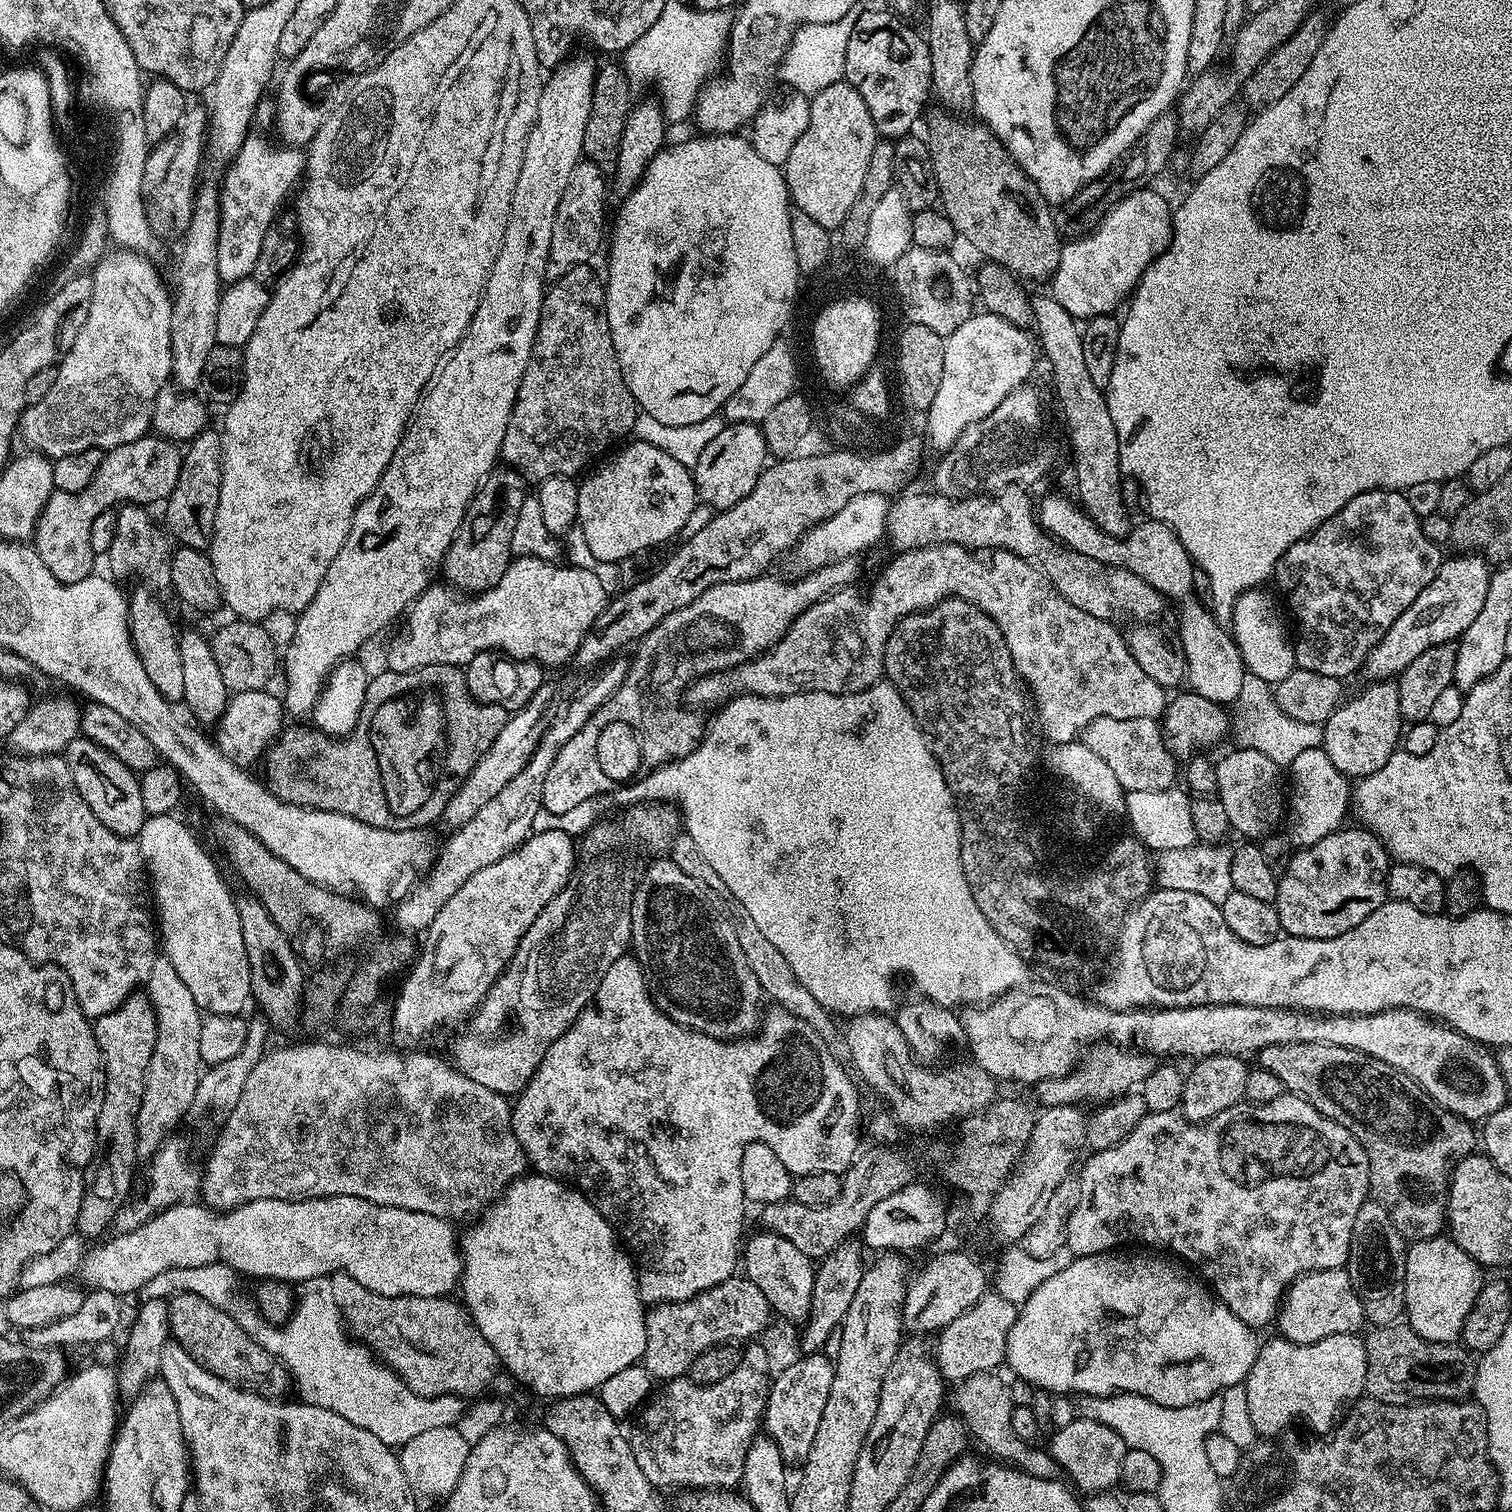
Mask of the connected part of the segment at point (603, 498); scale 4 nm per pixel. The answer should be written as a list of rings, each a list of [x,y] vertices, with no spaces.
[[[625,443],[625,448],[601,468],[593,467],[583,477],[585,480],[581,479],[578,484],[578,527],[582,534],[586,534],[586,543],[590,545],[590,550],[594,550],[594,558],[602,558],[611,564],[624,562],[627,556],[636,556],[647,548],[656,548],[671,536],[678,535],[698,505],[696,481],[688,466],[674,462],[674,458],[670,458],[670,454],[662,454],[658,446],[631,443]]]

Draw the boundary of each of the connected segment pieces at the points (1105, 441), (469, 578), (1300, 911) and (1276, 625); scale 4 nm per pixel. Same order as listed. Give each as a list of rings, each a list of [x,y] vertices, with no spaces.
[[[1051,294],[1033,295],[1031,303],[1038,348],[1043,359],[1044,356],[1048,359],[1052,388],[1056,391],[1060,412],[1068,427],[1068,444],[1072,447],[1072,464],[1076,467],[1076,488],[1080,491],[1082,507],[1107,536],[1123,538],[1128,534],[1130,521],[1124,509],[1124,496],[1120,493],[1122,473],[1118,430],[1114,430],[1114,418],[1110,418],[1105,393],[1090,379],[1082,354],[1081,325],[1066,310],[1062,310],[1062,306],[1058,306]]]
[[[497,466],[489,472],[480,489],[474,494],[474,498],[468,503],[466,514],[454,534],[454,542],[450,542],[450,550],[444,556],[442,576],[452,588],[464,594],[477,594],[492,588],[498,583],[500,577],[507,572],[509,564],[514,559],[511,543],[513,541],[514,526],[517,525],[518,512],[526,497],[526,481],[515,468]]]
[[[1363,826],[1356,828],[1341,827],[1340,831],[1330,833],[1322,842],[1314,842],[1308,848],[1301,848],[1291,853],[1291,860],[1285,872],[1278,877],[1276,886],[1276,913],[1280,919],[1281,929],[1289,936],[1325,940],[1346,930],[1354,930],[1378,906],[1382,906],[1388,895],[1388,869],[1390,857],[1384,843]]]
[[[1249,587],[1248,591],[1236,599],[1230,632],[1236,639],[1246,671],[1275,686],[1282,682],[1282,678],[1296,671],[1296,646],[1290,635],[1289,625],[1287,628],[1280,617],[1280,608],[1276,605],[1277,597],[1272,597],[1268,592],[1259,592],[1256,588],[1259,587]]]

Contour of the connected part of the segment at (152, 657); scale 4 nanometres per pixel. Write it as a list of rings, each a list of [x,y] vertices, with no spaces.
[[[139,586],[128,596],[128,630],[132,634],[132,645],[142,660],[142,666],[154,682],[154,690],[163,700],[183,701],[185,680],[182,678],[182,654],[178,628],[172,625],[166,609],[160,605],[155,591],[147,586]]]

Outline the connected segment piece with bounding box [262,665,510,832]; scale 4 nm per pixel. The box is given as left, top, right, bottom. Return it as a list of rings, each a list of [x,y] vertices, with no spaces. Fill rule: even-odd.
[[[454,665],[422,666],[420,676],[412,676],[409,672],[383,671],[377,676],[375,673],[369,679],[366,702],[362,706],[354,730],[348,736],[339,738],[328,736],[312,726],[307,726],[308,728],[288,726],[281,731],[275,742],[269,744],[268,751],[262,757],[262,765],[264,764],[262,780],[279,800],[285,800],[288,804],[297,804],[303,808],[317,808],[323,812],[346,814],[350,818],[358,818],[358,822],[366,822],[370,826],[399,832],[411,828],[427,829],[426,826],[431,820],[443,817],[444,807],[451,799],[452,793],[471,773],[476,760],[480,757],[476,753],[476,744],[480,744],[480,728],[484,728],[484,744],[490,747],[495,736],[505,726],[510,713],[497,704],[477,704],[468,693],[463,671]],[[404,692],[424,692],[424,700],[428,700],[428,696],[436,700],[436,692],[444,692],[444,704],[448,704],[448,708],[460,708],[460,732],[452,732],[452,740],[460,740],[460,748],[452,748],[452,760],[448,760],[444,768],[420,768],[420,772],[416,772],[416,764],[412,764],[412,760],[416,760],[416,748],[412,748],[412,744],[420,744],[420,740],[424,740],[424,732],[420,732],[420,728],[416,728],[416,732],[408,728],[408,736],[400,732],[400,700],[404,700]],[[392,696],[396,696],[396,748],[392,748],[392,752],[396,752],[396,756],[392,756],[392,760],[396,760],[396,772],[388,768],[388,788],[380,788],[380,764],[376,764],[376,748],[384,748],[384,740],[380,740],[380,736],[376,736],[376,728],[368,728],[368,724],[380,724],[380,720],[388,716],[388,732],[392,732],[392,712],[384,712],[384,700],[392,700]],[[404,740],[412,740],[412,744],[404,748]],[[400,756],[404,756],[408,764],[400,764]]]

